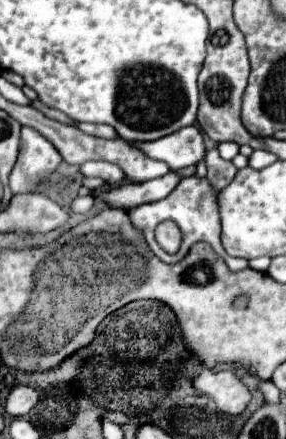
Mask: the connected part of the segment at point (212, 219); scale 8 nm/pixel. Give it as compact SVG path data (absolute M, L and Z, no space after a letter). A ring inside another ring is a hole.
M191 175L191 177L185 177L185 179L175 187L175 191L173 191L169 197L165 197L165 199L161 199L161 201L157 201L157 203L139 205L139 207L135 207L135 209L129 209L127 215L129 215L129 219L131 219L131 225L133 225L135 229L141 229L141 233L145 235L147 245L151 247L151 251L153 251L157 257L185 257L185 255L189 253L189 247L191 247L191 245L195 245L195 243L199 243L199 241L207 241L207 243L215 249L215 253L219 253L219 255L225 259L225 263L227 263L229 267L247 267L247 263L245 263L243 259L233 259L233 257L229 257L229 255L225 253L223 245L221 245L221 239L219 239L219 235L221 235L221 219L219 219L219 203L217 203L217 197L219 197L219 191L215 191L205 177ZM165 219L175 221L175 223L179 225L181 233L183 233L181 251L175 253L175 255L167 255L167 253L157 245L157 241L153 239L155 225L161 223L161 221L165 221Z

